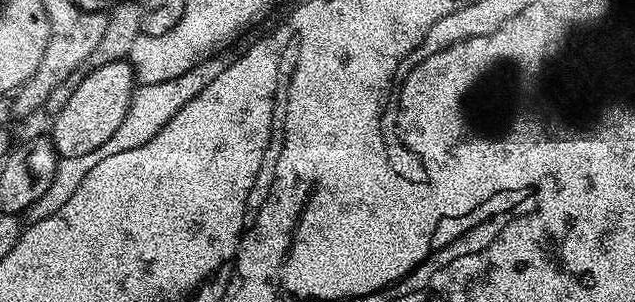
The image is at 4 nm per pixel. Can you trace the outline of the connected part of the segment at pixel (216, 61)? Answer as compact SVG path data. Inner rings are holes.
M223 53L212 55L211 58L193 65L193 69L189 69L189 73L181 73L181 77L173 77L170 81L157 81L157 85L139 83L131 95L131 104L125 113L125 121L121 121L121 125L113 132L113 137L109 137L109 141L105 141L105 145L101 145L101 149L93 149L93 153L85 153L85 157L60 159L49 189L45 189L45 193L41 193L38 201L25 212L26 218L31 223L36 223L57 213L57 209L61 209L61 205L65 205L65 201L69 201L69 197L73 197L73 193L77 193L77 185L81 185L81 181L85 181L85 176L100 161L105 161L105 157L114 157L117 153L125 153L125 149L137 149L141 145L145 145L145 141L153 141L153 137L157 137L157 133L161 133L163 126L183 106L189 105L189 101L193 101L193 97L197 97L197 93L201 93L201 89L205 89L205 85L210 85L224 71L229 62L228 56L225 56L226 54Z

